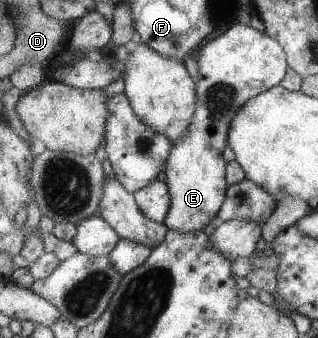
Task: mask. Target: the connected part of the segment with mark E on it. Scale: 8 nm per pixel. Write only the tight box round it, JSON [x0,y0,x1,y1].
[164,22,291,232]

